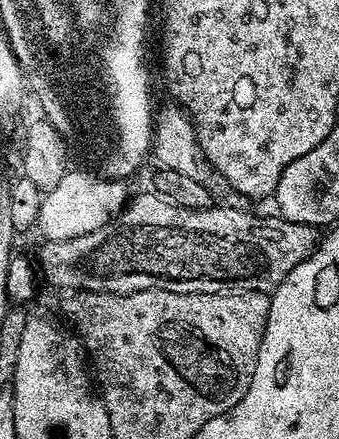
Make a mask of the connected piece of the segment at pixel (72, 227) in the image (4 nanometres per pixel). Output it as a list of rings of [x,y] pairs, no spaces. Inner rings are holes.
[[[89,171],[68,174],[55,189],[44,192],[37,218],[39,231],[51,243],[62,243],[71,237],[83,237],[103,225],[107,225],[127,202],[126,185],[120,178],[106,178]]]

